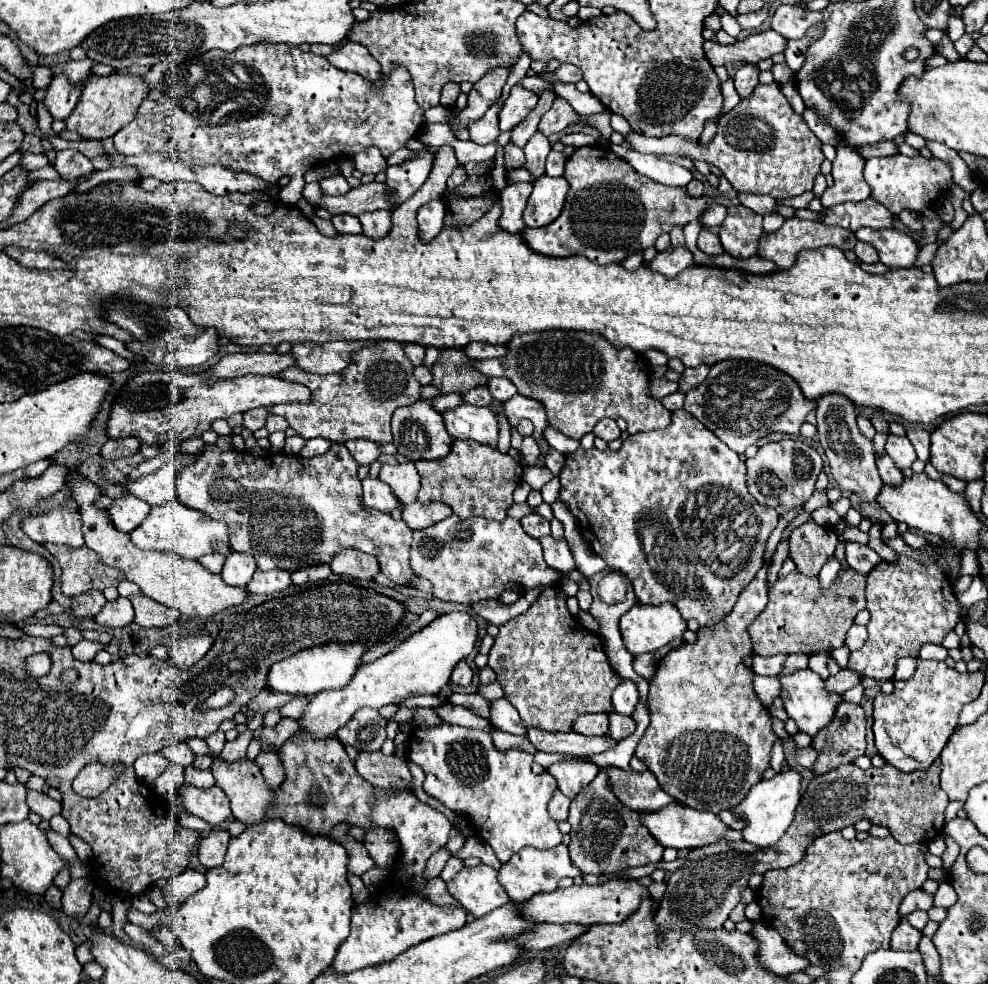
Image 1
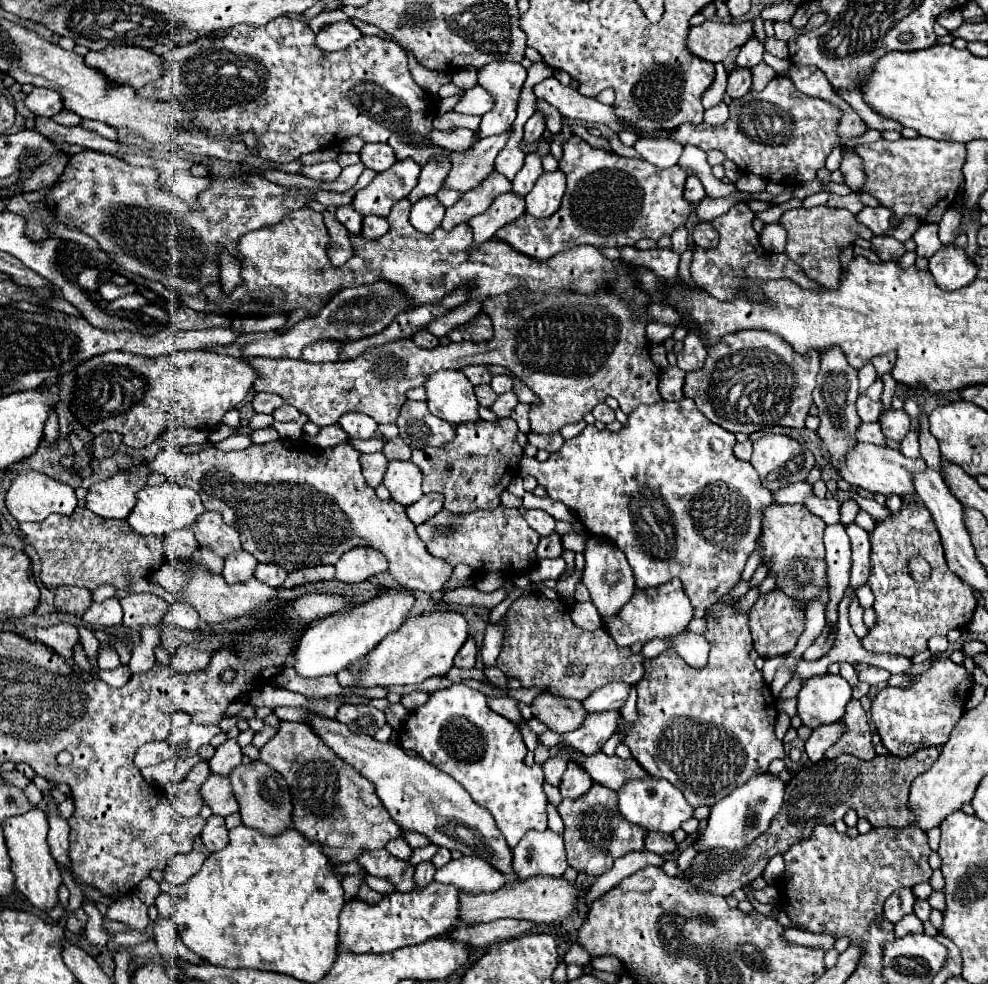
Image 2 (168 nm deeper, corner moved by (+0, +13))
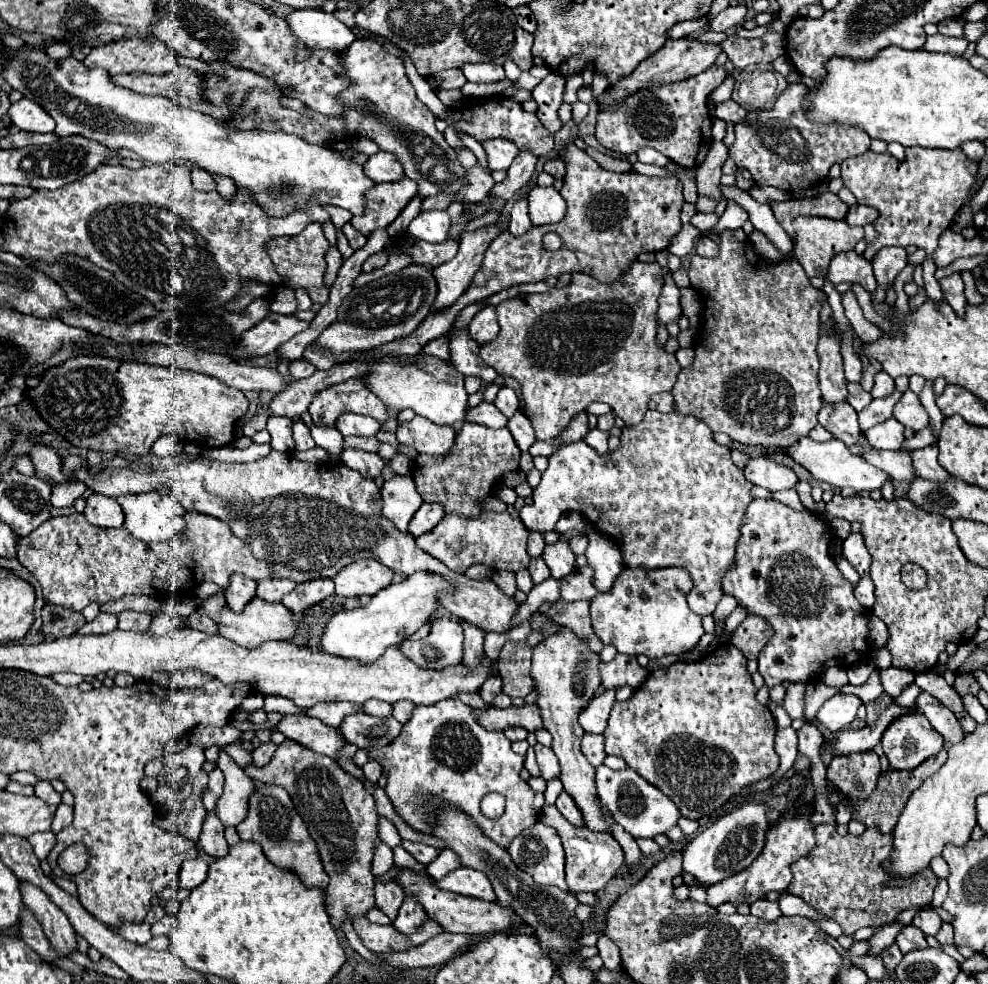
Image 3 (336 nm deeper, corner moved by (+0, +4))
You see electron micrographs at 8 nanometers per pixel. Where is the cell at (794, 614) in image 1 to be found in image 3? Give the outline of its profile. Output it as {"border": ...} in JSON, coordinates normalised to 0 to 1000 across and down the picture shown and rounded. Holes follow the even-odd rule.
{"border":[[[758,624],[742,642],[740,654],[746,657],[756,669],[766,669],[774,659],[776,648],[782,648],[782,638],[774,628],[766,628],[766,624]]]}

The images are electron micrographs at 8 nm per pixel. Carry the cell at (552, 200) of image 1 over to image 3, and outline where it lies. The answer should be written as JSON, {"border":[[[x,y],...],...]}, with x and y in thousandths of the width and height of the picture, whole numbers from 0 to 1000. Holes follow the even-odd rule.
{"border":[[[541,189],[533,197],[533,203],[535,203],[535,222],[541,230],[564,228],[572,220],[572,203],[560,189],[556,191]]]}

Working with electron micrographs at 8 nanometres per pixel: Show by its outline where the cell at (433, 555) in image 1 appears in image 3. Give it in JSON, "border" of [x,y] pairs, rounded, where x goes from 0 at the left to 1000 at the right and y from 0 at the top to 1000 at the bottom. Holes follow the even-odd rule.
{"border":[[[489,520],[485,526],[469,526],[463,522],[450,522],[448,528],[434,541],[420,547],[422,555],[446,569],[454,579],[471,583],[471,579],[479,573],[491,573],[497,579],[515,579],[525,581],[535,573],[533,563],[533,537],[525,526],[517,526],[515,520]]]}

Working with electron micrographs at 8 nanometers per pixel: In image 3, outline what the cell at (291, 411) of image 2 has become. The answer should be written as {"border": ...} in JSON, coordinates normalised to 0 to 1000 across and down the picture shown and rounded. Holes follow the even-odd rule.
{"border":[[[297,427],[295,439],[297,439],[297,447],[299,447],[301,457],[311,457],[311,455],[319,453],[319,451],[315,451],[315,441],[313,441],[313,435],[307,431],[307,427]]]}

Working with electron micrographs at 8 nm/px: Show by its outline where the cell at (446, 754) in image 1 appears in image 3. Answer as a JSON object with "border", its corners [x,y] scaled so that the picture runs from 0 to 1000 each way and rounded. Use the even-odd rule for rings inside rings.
{"border":[[[452,709],[450,713],[442,713],[442,717],[420,717],[416,732],[408,738],[408,744],[398,752],[398,756],[378,760],[373,762],[373,768],[386,770],[388,785],[394,787],[390,801],[392,809],[406,831],[424,846],[434,848],[430,823],[424,819],[424,809],[430,807],[442,807],[450,815],[465,819],[509,862],[513,862],[527,843],[544,837],[546,833],[539,821],[539,803],[525,789],[529,768],[517,762],[517,752],[513,752],[509,744],[491,742],[483,734],[481,722],[465,709]],[[493,805],[507,805],[513,811],[511,827],[503,833],[491,831],[485,823],[485,815]]]}

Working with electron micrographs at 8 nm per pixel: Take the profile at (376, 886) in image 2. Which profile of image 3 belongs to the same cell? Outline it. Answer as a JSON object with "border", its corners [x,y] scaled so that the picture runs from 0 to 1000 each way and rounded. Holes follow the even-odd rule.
{"border":[[[293,750],[280,758],[278,768],[270,778],[250,778],[252,791],[284,797],[297,817],[301,827],[307,831],[315,852],[321,858],[325,876],[335,896],[329,904],[331,909],[331,929],[345,937],[347,933],[363,933],[380,919],[376,888],[376,876],[380,868],[380,856],[384,854],[384,825],[378,807],[367,799],[367,795],[351,787],[337,770],[325,768]]]}

